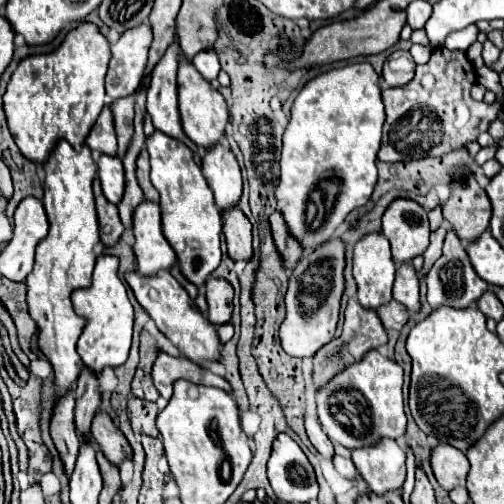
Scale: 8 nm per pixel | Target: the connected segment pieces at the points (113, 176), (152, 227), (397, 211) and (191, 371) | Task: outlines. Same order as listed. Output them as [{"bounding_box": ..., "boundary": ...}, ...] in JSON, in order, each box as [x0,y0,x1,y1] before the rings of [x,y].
[{"bounding_box":[98,154,124,204],"boundary":[[[102,154],[98,162],[98,174],[102,180],[102,192],[112,202],[118,204],[124,196],[124,164],[118,156]]]},{"bounding_box":[134,202,176,276],"boundary":[[[142,202],[134,212],[134,254],[142,276],[156,276],[160,270],[170,270],[176,264],[176,252],[162,234],[160,206]]]},{"bounding_box":[382,198,428,262],"boundary":[[[398,198],[382,216],[382,234],[390,240],[394,262],[410,262],[428,248],[428,214],[418,202],[410,198]]]},{"bounding_box":[152,352,230,400],"boundary":[[[160,352],[154,366],[152,366],[152,380],[160,396],[170,400],[172,396],[172,382],[184,378],[192,384],[204,384],[204,386],[216,386],[226,392],[230,392],[230,384],[222,378],[212,374],[210,370],[204,370],[196,366],[194,362],[188,362],[188,358],[182,356],[170,356],[166,352]]]}]

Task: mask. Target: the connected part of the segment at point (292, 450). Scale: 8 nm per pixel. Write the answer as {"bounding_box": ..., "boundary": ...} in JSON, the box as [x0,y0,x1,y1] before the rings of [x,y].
{"bounding_box":[268,434,318,502],"boundary":[[[278,434],[268,460],[268,480],[284,502],[310,502],[318,496],[318,482],[312,464],[302,448],[288,436]]]}

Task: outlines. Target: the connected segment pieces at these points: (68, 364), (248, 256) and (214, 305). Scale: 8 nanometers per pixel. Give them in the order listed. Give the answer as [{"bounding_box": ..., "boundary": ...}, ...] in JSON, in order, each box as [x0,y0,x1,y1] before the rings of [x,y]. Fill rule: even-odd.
[{"bounding_box":[26,140,100,400],"boundary":[[[60,140],[54,150],[50,152],[48,160],[42,164],[46,178],[44,178],[44,208],[50,220],[50,232],[48,236],[36,246],[36,264],[34,270],[28,274],[26,284],[28,284],[28,310],[32,320],[38,324],[40,338],[38,346],[54,366],[54,376],[56,376],[56,400],[74,386],[78,378],[78,352],[76,352],[76,340],[80,336],[80,330],[84,326],[84,320],[74,312],[72,302],[70,302],[70,292],[76,288],[90,286],[90,276],[94,270],[94,260],[100,244],[100,228],[98,228],[98,216],[96,216],[96,206],[94,206],[94,194],[92,194],[92,180],[96,174],[96,164],[92,160],[92,152],[88,146],[82,146],[76,150],[72,144],[66,140]]]},{"bounding_box":[224,208,252,262],"boundary":[[[240,208],[226,210],[224,218],[224,236],[228,244],[228,254],[234,262],[250,262],[252,260],[252,224],[240,212]]]},{"bounding_box":[206,278,234,324],"boundary":[[[210,278],[206,282],[206,300],[208,300],[208,320],[218,324],[224,324],[230,320],[232,314],[232,298],[234,288],[226,278]]]}]

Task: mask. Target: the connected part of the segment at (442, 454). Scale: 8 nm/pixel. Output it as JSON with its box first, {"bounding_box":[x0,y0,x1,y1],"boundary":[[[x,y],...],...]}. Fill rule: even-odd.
{"bounding_box":[430,444,470,490],"boundary":[[[438,444],[432,448],[430,464],[432,464],[432,472],[438,480],[438,484],[444,490],[452,490],[456,486],[466,484],[466,474],[470,470],[470,462],[464,456],[464,452],[456,450],[452,446]]]}

